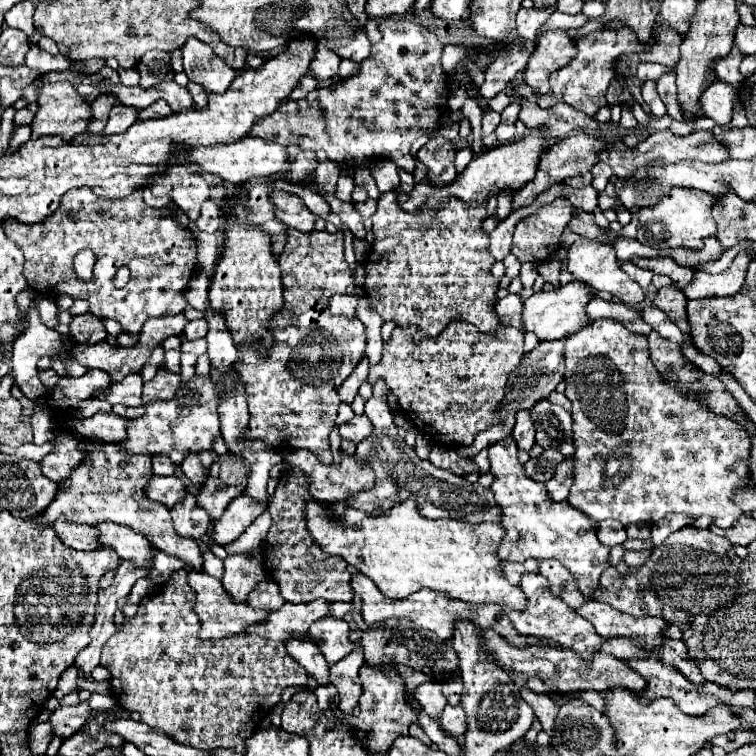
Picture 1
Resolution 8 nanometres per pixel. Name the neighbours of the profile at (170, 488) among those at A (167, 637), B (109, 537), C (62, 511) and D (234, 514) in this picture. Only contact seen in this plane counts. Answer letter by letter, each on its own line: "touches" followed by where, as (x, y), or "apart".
A: apart
B: apart
C: touches (153, 499)
D: apart

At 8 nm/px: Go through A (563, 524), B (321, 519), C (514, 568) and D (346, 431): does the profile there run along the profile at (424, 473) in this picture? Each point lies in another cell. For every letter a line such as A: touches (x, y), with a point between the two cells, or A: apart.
A: touches (496, 504)
B: touches (420, 513)
C: apart
D: touches (372, 425)

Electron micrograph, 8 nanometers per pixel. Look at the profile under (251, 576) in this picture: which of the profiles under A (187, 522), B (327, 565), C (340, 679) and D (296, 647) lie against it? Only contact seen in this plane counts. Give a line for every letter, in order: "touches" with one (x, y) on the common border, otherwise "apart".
A: apart
B: touches (265, 569)
C: apart
D: apart

